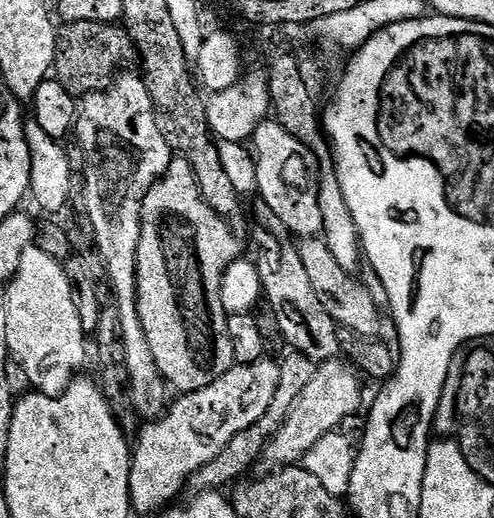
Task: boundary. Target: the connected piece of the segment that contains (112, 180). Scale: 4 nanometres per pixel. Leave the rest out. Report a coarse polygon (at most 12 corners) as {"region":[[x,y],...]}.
{"region":[[136,72],[80,102],[91,219],[138,418],[167,408],[139,323],[141,204],[175,154]]}

